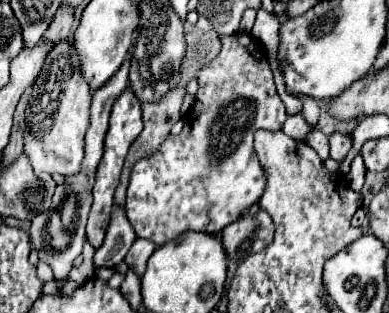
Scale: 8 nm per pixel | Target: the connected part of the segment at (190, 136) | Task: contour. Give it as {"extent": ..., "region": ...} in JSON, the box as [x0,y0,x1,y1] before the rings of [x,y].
{"extent":[125,33,287,247],"region":[[[249,33],[219,35],[221,51],[203,69],[197,71],[199,89],[193,109],[183,117],[185,127],[179,135],[169,135],[161,147],[145,159],[139,159],[131,169],[131,181],[127,189],[125,213],[137,237],[153,241],[157,247],[177,239],[187,231],[201,231],[217,235],[227,225],[239,221],[239,217],[259,201],[265,187],[263,167],[253,151],[253,133],[257,129],[279,131],[287,113],[273,83],[273,73],[267,63],[267,55],[259,41]]]}

